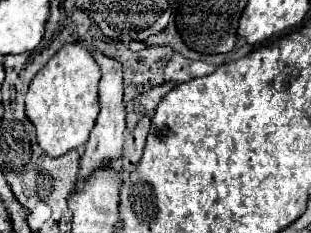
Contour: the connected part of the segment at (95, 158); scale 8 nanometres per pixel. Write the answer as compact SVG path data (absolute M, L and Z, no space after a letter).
M89 47L97 65L101 67L101 81L99 81L99 117L95 121L95 127L89 135L89 141L85 145L85 153L81 157L81 179L89 177L93 169L97 169L105 161L115 161L121 157L123 151L123 131L125 131L125 105L123 105L123 75L121 75L121 63L105 57L95 47Z

